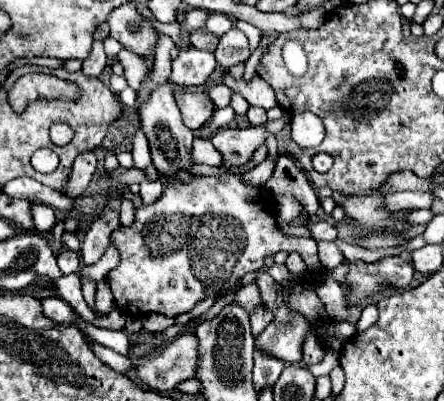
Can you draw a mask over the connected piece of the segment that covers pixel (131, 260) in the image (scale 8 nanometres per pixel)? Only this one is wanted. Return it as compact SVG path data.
M200 174L186 184L168 184L154 204L142 204L136 208L136 220L132 226L114 230L110 240L120 252L120 264L108 272L106 282L112 288L116 306L128 316L142 316L148 312L178 316L190 312L198 300L226 292L230 286L240 282L244 274L260 270L268 254L280 250L300 252L308 268L319 263L316 242L312 238L284 236L276 224L276 216L266 206L262 188L246 184L240 174Z

